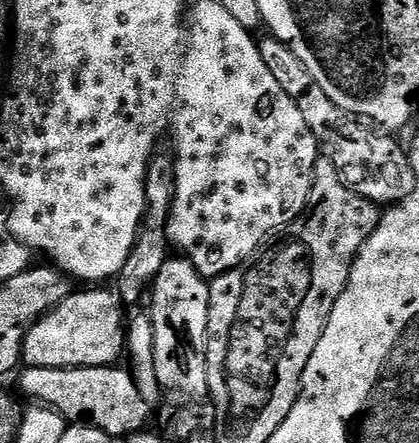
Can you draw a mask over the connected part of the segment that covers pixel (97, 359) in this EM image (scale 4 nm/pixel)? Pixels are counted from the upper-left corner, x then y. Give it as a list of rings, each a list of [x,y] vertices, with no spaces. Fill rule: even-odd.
[[[79,288],[44,318],[39,318],[23,341],[24,367],[81,368],[82,366],[114,366],[125,354],[125,307],[114,289]]]

